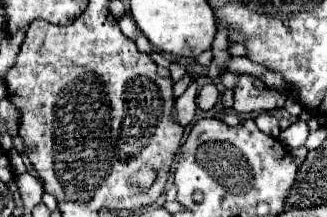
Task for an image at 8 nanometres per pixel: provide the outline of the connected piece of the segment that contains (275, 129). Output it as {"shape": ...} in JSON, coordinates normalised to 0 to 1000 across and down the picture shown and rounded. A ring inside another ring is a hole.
{"shape":[[[823,521],[792,530],[792,539],[780,548],[780,567],[786,567],[792,594],[804,594],[804,604],[810,604],[817,622],[829,622],[829,631],[853,631],[853,613],[859,613],[853,558],[847,558],[835,530],[823,530]]]}

